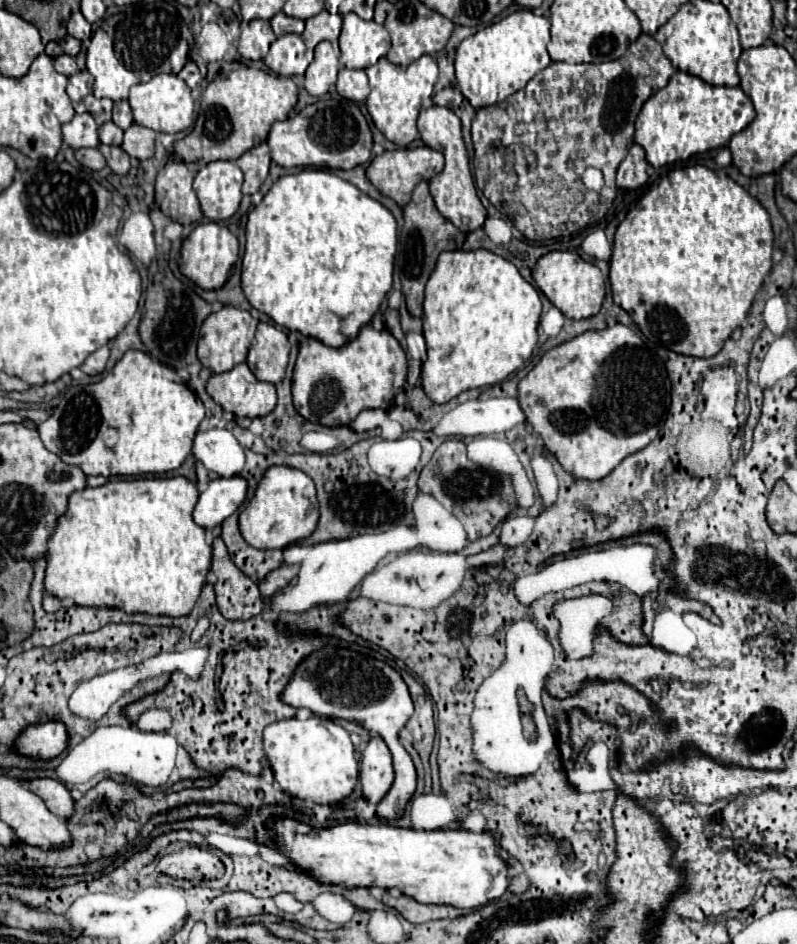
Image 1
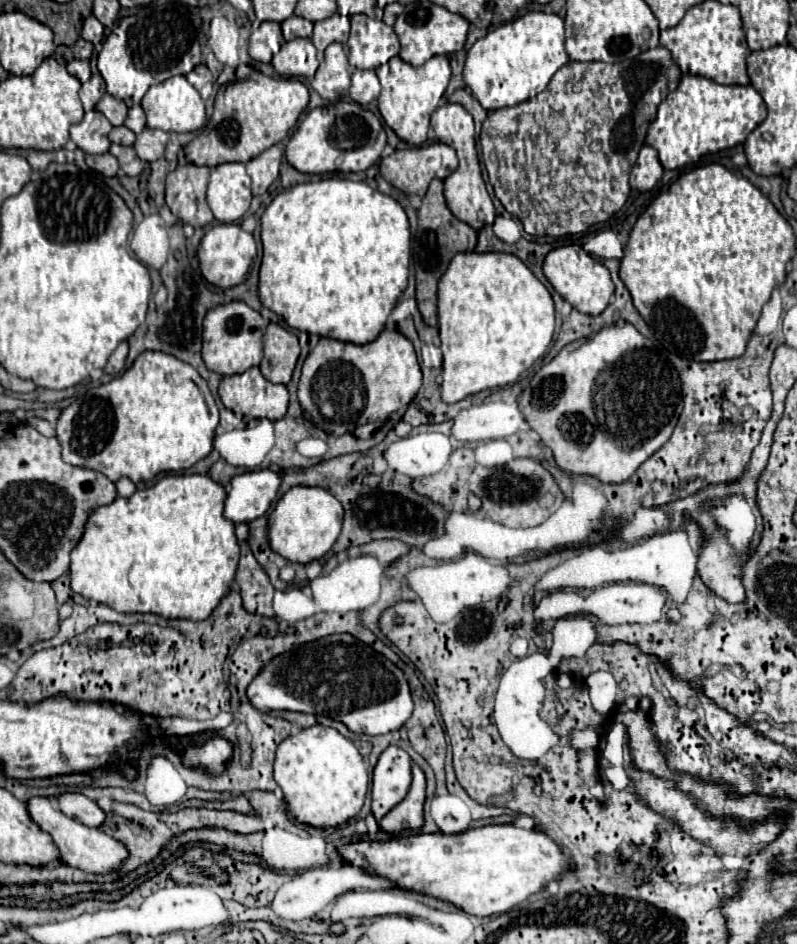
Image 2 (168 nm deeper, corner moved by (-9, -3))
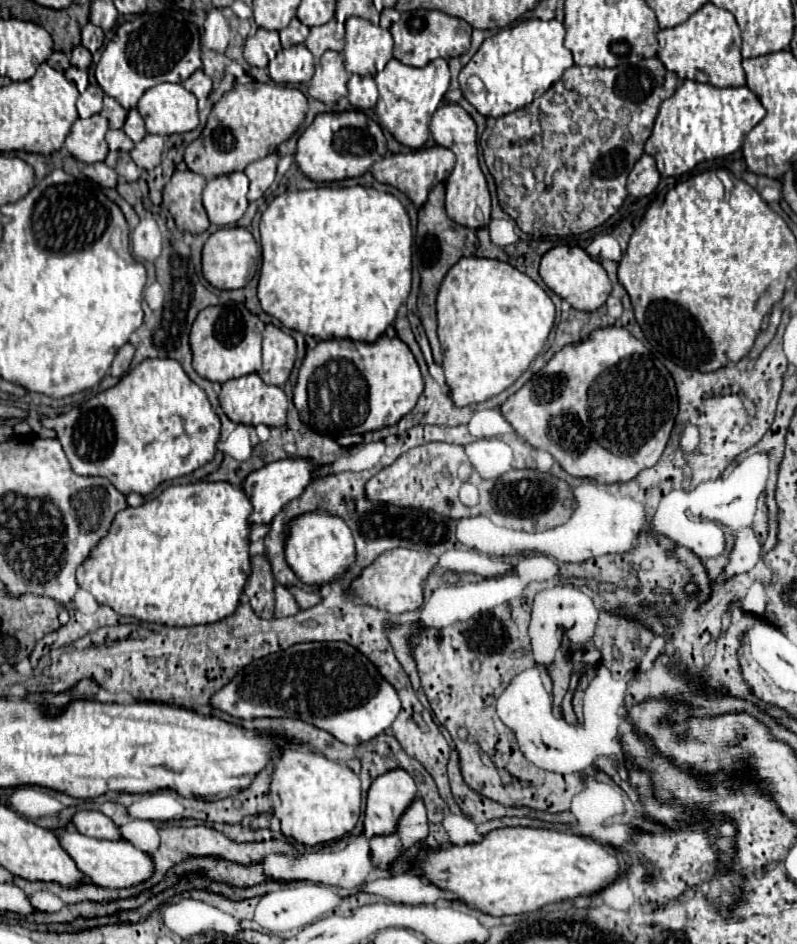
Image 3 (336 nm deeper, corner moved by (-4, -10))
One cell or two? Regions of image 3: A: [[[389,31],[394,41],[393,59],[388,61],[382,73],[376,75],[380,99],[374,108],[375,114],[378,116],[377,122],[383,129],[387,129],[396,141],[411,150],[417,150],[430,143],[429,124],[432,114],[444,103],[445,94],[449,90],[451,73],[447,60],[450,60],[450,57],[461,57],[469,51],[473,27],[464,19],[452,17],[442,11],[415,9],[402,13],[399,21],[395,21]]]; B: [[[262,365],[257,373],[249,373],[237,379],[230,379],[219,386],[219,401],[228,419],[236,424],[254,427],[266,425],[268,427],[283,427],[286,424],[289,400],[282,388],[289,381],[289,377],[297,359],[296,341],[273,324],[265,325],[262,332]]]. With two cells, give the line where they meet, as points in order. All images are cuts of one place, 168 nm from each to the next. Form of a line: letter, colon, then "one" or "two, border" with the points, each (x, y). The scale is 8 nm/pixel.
A: two, border (393, 58), (412, 66), (423, 66), (438, 57), (446, 60)
B: two, border (256, 374), (267, 384), (273, 384), (281, 388)

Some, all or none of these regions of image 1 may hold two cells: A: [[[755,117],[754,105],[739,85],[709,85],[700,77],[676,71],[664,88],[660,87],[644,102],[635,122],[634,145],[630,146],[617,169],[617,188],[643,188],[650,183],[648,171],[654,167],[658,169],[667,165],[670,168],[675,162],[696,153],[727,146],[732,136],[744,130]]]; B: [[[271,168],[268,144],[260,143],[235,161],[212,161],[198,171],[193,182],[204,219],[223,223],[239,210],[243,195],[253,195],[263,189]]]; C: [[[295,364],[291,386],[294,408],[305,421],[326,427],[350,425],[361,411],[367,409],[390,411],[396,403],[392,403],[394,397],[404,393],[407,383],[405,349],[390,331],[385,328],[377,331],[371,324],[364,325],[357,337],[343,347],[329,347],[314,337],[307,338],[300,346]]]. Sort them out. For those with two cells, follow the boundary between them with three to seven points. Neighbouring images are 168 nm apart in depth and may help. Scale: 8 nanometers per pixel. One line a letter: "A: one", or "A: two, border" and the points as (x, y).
A: two, border (635, 143), (642, 147), (650, 169)
B: two, border (235, 162), (241, 170), (242, 184), (240, 190), (243, 194)
C: one

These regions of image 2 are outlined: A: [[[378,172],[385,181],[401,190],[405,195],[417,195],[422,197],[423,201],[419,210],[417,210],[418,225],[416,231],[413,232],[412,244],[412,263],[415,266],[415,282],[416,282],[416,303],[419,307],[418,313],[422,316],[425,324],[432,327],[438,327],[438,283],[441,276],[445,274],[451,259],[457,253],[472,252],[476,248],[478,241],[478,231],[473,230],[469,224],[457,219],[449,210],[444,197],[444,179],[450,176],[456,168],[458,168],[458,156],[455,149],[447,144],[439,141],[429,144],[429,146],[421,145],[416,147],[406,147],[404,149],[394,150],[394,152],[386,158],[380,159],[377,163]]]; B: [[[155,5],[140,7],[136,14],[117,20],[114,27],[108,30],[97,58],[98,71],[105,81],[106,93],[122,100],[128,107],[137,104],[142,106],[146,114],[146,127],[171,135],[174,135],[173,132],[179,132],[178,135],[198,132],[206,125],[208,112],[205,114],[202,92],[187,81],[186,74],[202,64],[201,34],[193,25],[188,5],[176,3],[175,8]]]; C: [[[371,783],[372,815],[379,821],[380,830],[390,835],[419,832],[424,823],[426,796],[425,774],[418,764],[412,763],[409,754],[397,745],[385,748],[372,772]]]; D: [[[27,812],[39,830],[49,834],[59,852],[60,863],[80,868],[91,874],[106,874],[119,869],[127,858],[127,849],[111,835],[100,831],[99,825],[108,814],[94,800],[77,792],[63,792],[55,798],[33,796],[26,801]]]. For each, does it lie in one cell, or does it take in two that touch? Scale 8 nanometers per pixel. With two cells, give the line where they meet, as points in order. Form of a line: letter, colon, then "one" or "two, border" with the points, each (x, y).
A: two, border (443, 181), (434, 178), (427, 186), (422, 197)
B: two, border (185, 75), (173, 75), (160, 83), (151, 85), (142, 96), (140, 103)
C: two, border (412, 763), (410, 766), (411, 780), (406, 793), (379, 821)
D: two, border (55, 798), (55, 804), (65, 815), (91, 827), (98, 827)

